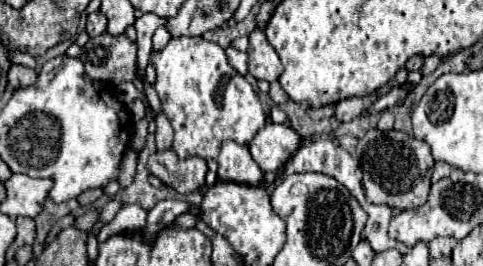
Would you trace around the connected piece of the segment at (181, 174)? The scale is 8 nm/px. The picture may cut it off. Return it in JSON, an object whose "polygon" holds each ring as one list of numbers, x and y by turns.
{"polygon":[[173,149,157,151,147,161,149,171,177,193,193,193,205,185,207,161,201,157,179,159]]}

